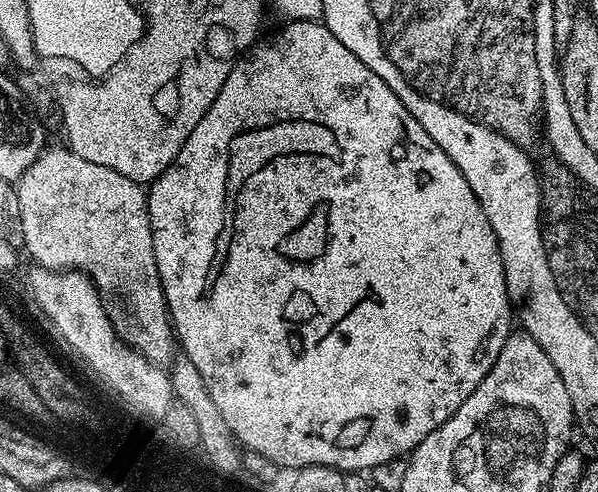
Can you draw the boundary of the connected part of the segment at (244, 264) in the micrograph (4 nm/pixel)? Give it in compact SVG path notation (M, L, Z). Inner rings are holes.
M294 19L284 25L286 27L282 31L267 36L265 40L262 38L254 42L253 46L234 62L227 81L223 81L215 101L207 109L207 113L203 113L199 125L191 129L187 141L181 146L177 156L173 158L173 164L158 179L154 179L148 188L147 198L151 221L151 241L155 249L155 265L159 269L161 288L165 294L165 304L169 306L169 318L173 325L176 342L180 350L191 361L191 365L199 369L199 377L203 377L203 385L207 385L207 393L211 393L219 413L223 413L223 421L227 421L233 438L242 448L251 449L253 453L261 455L264 460L277 467L331 466L342 473L369 473L375 465L383 465L388 459L408 456L423 441L423 437L427 437L432 431L439 429L443 421L450 419L454 407L471 395L479 385L479 381L487 377L491 365L495 365L505 340L511 334L509 326L515 323L515 311L509 298L503 257L497 244L495 229L491 229L491 221L487 221L487 213L483 213L471 185L467 185L467 177L459 173L455 161L447 157L447 153L437 150L427 129L423 129L423 125L419 125L419 121L411 117L403 101L399 101L399 97L391 93L387 84L378 75L371 73L371 69L367 69L367 65L363 65L363 61L359 61L359 57L355 57L355 53L351 53L351 49L347 49L347 45L343 45L343 41L339 41L339 37L335 37L335 33L326 27L324 22L316 19Z

